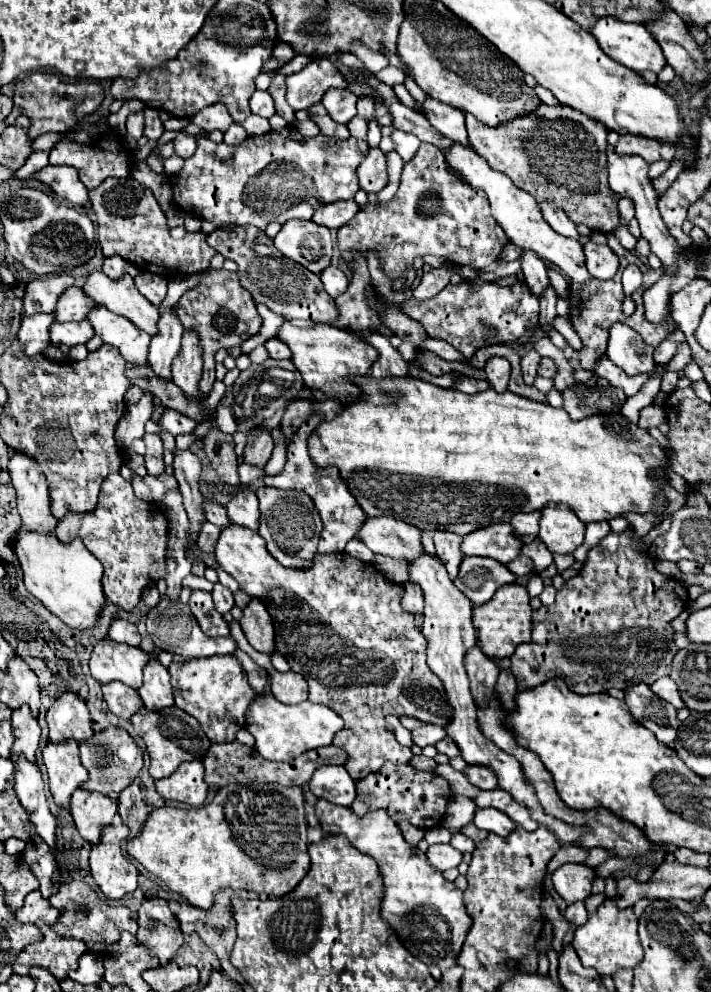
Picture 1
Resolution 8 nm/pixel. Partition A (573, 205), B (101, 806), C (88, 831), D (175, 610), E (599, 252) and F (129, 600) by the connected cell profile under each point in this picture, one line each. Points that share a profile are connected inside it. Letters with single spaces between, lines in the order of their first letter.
A
B C
D
E
F

